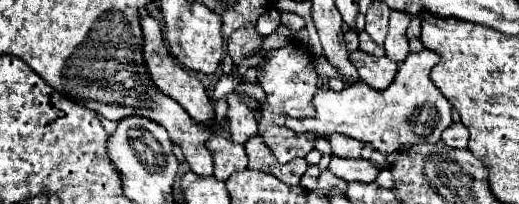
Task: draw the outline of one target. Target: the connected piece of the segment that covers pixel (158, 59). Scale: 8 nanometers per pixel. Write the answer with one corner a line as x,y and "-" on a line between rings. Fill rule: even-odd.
141,16
141,30
143,30
143,58
145,58
145,66
147,66
147,74
149,78
153,80
153,84
169,98
173,98
175,102
179,102
185,112
197,122
197,124
203,124
203,122
209,122
213,120
215,116
215,110
213,110
213,104
209,102
207,94
205,94
205,86
195,78
191,76
183,66
179,66
175,62
175,58
169,54
167,46
165,46
165,40
163,40
163,34
161,34
161,26
155,18
151,16

